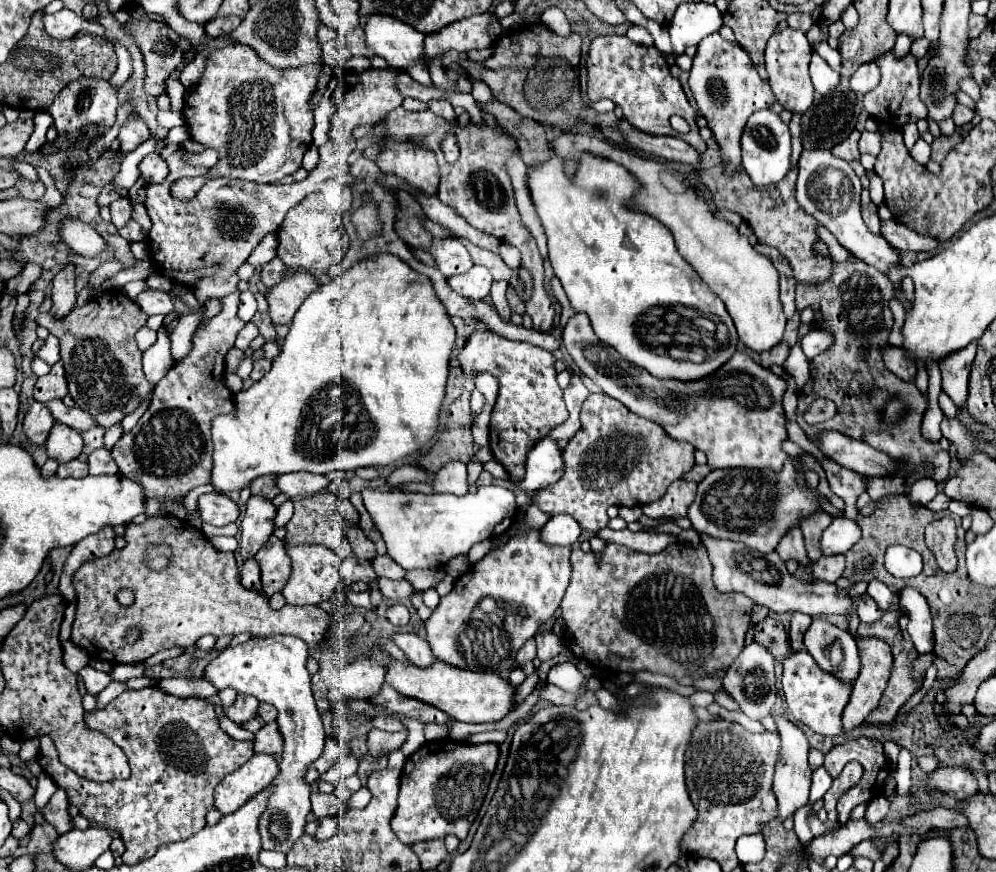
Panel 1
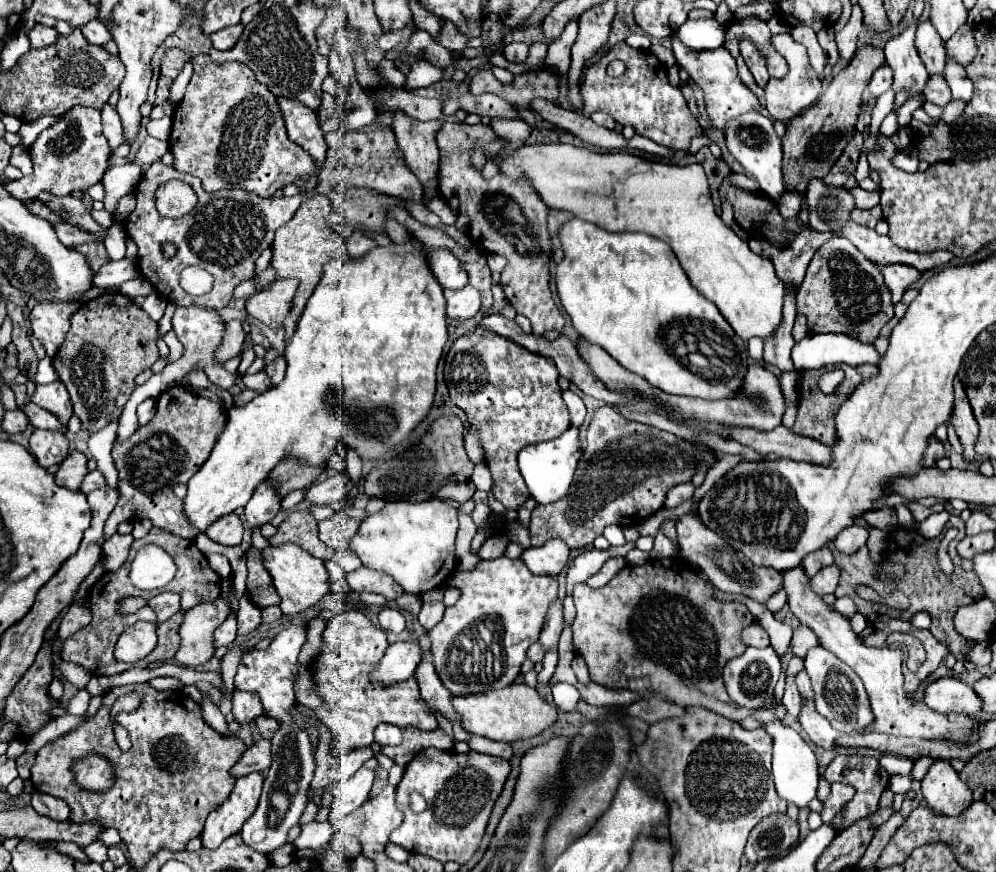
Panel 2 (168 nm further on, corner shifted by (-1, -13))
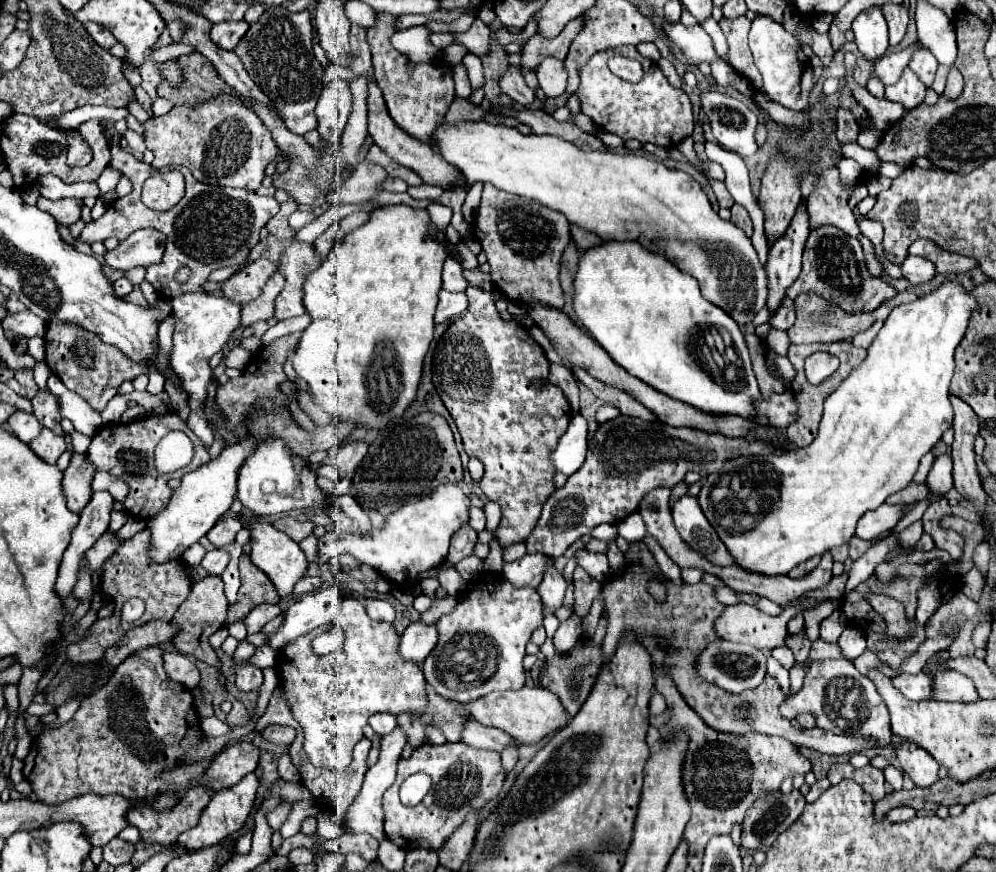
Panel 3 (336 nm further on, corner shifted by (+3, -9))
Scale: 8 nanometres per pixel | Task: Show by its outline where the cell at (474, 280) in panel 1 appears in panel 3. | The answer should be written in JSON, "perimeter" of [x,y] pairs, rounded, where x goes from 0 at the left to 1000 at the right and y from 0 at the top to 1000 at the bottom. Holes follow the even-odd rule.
{"perimeter":[[[443,333],[441,349],[439,349],[439,360],[437,360],[437,369],[443,372],[443,369],[447,369],[451,365],[463,362],[469,353],[471,353],[471,346],[469,346],[469,337],[467,335]]]}

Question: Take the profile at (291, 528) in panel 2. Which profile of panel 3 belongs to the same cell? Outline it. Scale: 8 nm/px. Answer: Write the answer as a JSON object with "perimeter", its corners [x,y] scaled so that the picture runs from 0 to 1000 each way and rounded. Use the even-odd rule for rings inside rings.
{"perimeter":[[[294,589],[280,592],[280,594],[274,599],[274,603],[276,603],[278,608],[286,610],[286,612],[288,612],[290,617],[294,617],[296,622],[302,622],[304,617],[312,615],[314,608],[316,608],[316,601],[314,601],[312,596],[308,596],[308,599],[300,599]]]}

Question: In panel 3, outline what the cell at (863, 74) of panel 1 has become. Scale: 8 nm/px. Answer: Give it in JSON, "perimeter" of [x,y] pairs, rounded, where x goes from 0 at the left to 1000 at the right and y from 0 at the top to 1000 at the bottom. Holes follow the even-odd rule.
{"perimeter":[[[917,53],[901,60],[901,62],[895,62],[895,64],[889,64],[885,69],[881,69],[879,73],[879,87],[889,96],[889,99],[895,99],[903,92],[903,85],[907,83],[907,76],[911,76],[913,67],[915,67],[915,57]]]}

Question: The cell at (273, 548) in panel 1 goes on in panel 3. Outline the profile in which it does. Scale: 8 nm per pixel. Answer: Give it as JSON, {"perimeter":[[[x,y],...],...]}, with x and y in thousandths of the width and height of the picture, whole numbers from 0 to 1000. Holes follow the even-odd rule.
{"perimeter":[[[248,635],[242,638],[240,654],[242,654],[242,674],[238,681],[238,693],[232,695],[228,716],[248,706],[258,693],[264,693],[264,690],[280,693],[280,688],[282,688],[280,681],[276,679],[276,672],[272,670],[272,665],[250,642]]]}

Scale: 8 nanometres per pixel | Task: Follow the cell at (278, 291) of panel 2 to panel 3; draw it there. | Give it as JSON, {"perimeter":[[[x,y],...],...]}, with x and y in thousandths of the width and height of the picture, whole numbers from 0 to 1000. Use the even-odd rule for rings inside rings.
{"perimeter":[[[256,298],[248,303],[248,307],[236,312],[230,321],[224,323],[224,337],[238,346],[238,349],[248,349],[254,346],[262,339],[268,321],[276,314],[278,305],[270,298]]]}

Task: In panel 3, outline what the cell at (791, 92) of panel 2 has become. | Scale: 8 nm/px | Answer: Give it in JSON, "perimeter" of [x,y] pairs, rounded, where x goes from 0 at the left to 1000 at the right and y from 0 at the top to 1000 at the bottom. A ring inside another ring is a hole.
{"perimeter":[[[760,18],[754,28],[752,34],[752,53],[758,67],[758,76],[762,78],[764,87],[766,87],[766,101],[770,106],[770,110],[792,124],[798,128],[804,128],[812,122],[812,110],[818,101],[818,92],[816,92],[816,76],[808,62],[808,57],[804,55],[804,50],[796,44],[796,39],[792,39],[784,28],[780,28],[778,23],[770,21],[770,18]]]}

